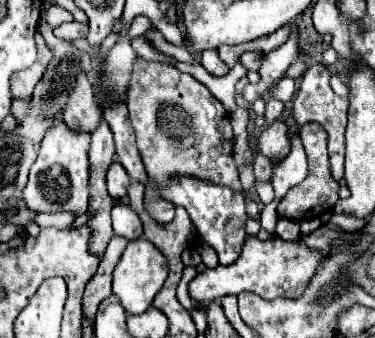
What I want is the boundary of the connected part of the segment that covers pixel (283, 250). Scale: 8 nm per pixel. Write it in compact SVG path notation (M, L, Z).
M249 236L243 244L239 258L231 266L217 266L217 268L207 268L205 272L199 272L189 282L189 296L195 302L211 302L227 294L237 296L239 292L247 290L265 300L273 300L279 296L297 298L305 290L309 278L315 274L321 260L323 260L323 254L311 248L299 246L299 242L285 242L279 236L263 242L255 236Z

